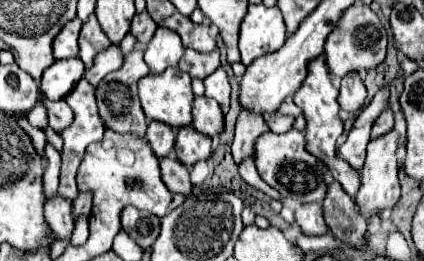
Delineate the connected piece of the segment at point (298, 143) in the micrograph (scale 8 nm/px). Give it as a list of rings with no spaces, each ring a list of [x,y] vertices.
[[[292,128],[284,134],[274,134],[270,130],[264,132],[254,146],[254,164],[262,180],[276,188],[284,198],[292,198],[300,204],[324,200],[326,184],[322,180],[322,172],[318,170],[318,160],[304,150],[304,134],[300,130]]]

